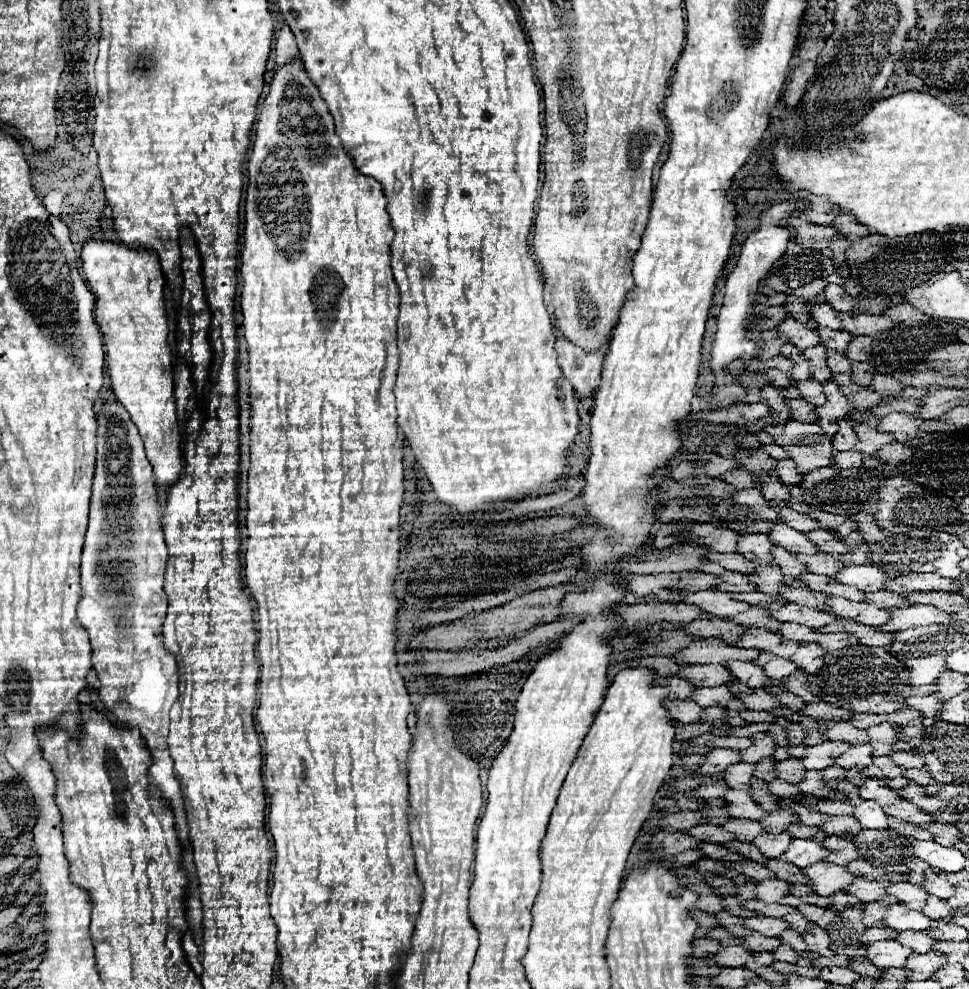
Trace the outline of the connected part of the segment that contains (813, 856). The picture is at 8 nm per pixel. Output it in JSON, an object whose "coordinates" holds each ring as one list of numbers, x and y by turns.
{"coordinates":[[793,840,789,848,783,852,785,860,795,864,797,868,813,866,815,862,821,862,829,854,831,854,829,850,825,850,819,842,813,842,813,840]]}

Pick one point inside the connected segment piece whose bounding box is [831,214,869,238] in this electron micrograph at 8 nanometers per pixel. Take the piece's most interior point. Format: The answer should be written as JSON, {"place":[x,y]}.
{"place":[844,226]}

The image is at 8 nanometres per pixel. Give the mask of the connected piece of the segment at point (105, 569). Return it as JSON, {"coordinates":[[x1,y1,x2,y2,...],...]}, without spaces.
{"coordinates":[[105,402,99,416,99,428,97,428,97,468,95,468,95,480,93,480,89,528,87,528,83,556,81,556,81,600,77,606,77,616,91,640,91,648,93,648,91,664,101,682,99,698,107,706,109,714,121,726,129,726,129,728,137,726,141,730,153,756,153,766,149,768,151,784,165,796,165,800,173,808,177,832,181,842,185,844,183,868,191,876,189,898,187,898,187,922,195,934,195,942,199,944,201,942,201,900,199,900,193,856,191,856,191,846,187,836,189,828,187,828,187,818,183,810,183,796,179,790,179,780,173,776,173,760,167,748,169,710,179,696,177,694,179,670,177,670,175,658,167,658,169,654,165,650,163,634,161,634,161,626,167,614,167,596,163,592,165,556,167,556,167,546,163,540,157,486,155,486,151,464,145,458,143,440,137,434,137,428,133,426,127,410,119,402]]}

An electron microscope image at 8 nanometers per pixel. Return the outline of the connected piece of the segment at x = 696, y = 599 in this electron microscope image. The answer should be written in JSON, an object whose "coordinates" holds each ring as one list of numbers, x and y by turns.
{"coordinates":[[705,590,705,592,687,594,687,596,681,596,679,602,697,606,699,610,703,610,703,612,707,612,711,616,717,616,717,618,731,618,731,616,735,616,735,614,745,612,745,610,751,608,745,602,731,600,729,594,721,592,721,590]]}

